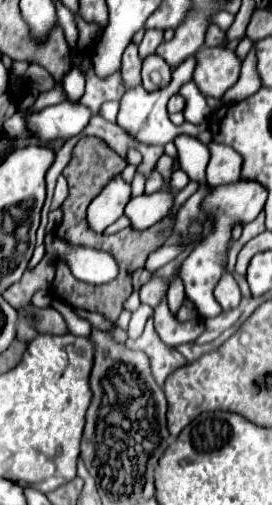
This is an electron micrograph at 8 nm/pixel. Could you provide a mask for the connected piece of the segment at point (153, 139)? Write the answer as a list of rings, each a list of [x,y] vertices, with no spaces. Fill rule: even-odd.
[[[189,56],[189,60],[185,60],[183,64],[179,64],[173,72],[173,80],[167,88],[161,88],[157,92],[147,92],[143,86],[137,86],[137,88],[129,88],[125,90],[123,98],[121,98],[121,104],[119,104],[119,114],[117,114],[117,124],[131,136],[135,138],[137,142],[141,144],[149,144],[149,146],[165,146],[167,142],[171,142],[177,134],[191,134],[195,138],[199,138],[203,144],[209,144],[211,142],[211,136],[209,136],[209,126],[203,122],[199,124],[199,128],[177,128],[175,124],[171,124],[169,120],[169,112],[165,108],[165,104],[169,102],[169,98],[173,94],[179,92],[179,86],[189,82],[191,80],[191,74],[193,74],[193,68],[195,68],[195,58]]]

